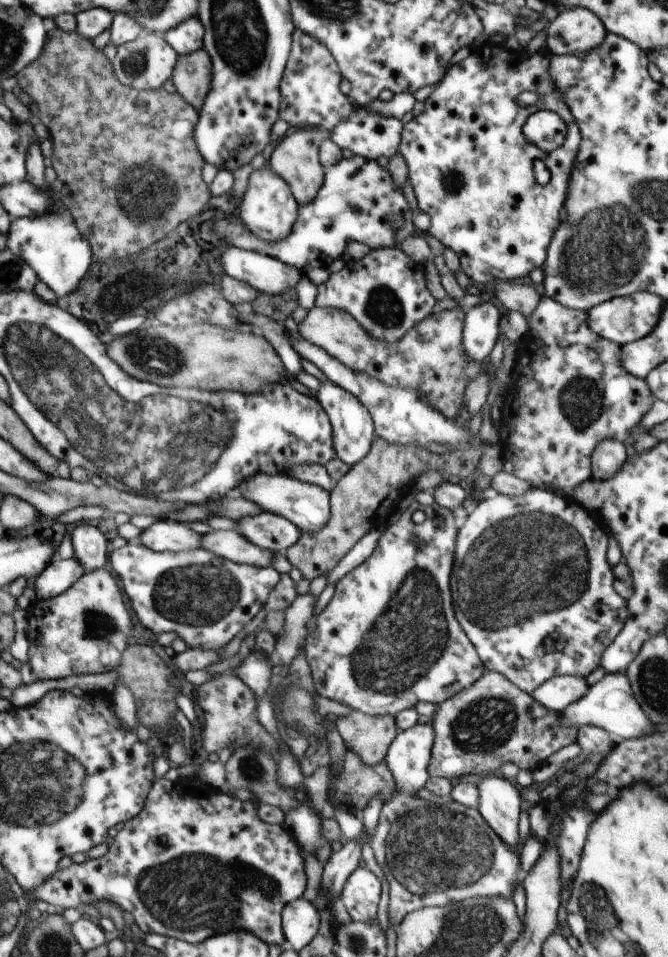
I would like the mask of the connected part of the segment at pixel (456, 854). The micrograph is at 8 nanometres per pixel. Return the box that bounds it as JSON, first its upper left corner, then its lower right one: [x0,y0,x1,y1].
[369,722,522,929]

